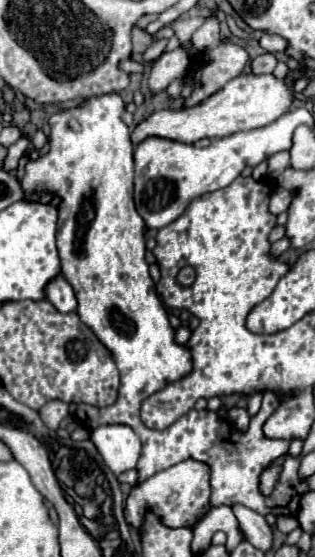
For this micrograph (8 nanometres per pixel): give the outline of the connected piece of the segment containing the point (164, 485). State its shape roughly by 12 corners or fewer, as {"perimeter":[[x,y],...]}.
{"perimeter":[[186,460],[132,488],[126,520],[166,526],[208,512],[210,468]]}

